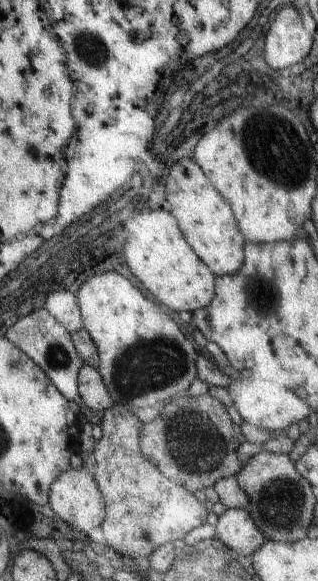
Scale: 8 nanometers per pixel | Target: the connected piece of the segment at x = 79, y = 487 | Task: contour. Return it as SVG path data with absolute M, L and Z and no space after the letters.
M82 466L79 469L69 467L52 481L47 491L47 503L60 521L84 535L101 524L105 512L94 478Z

